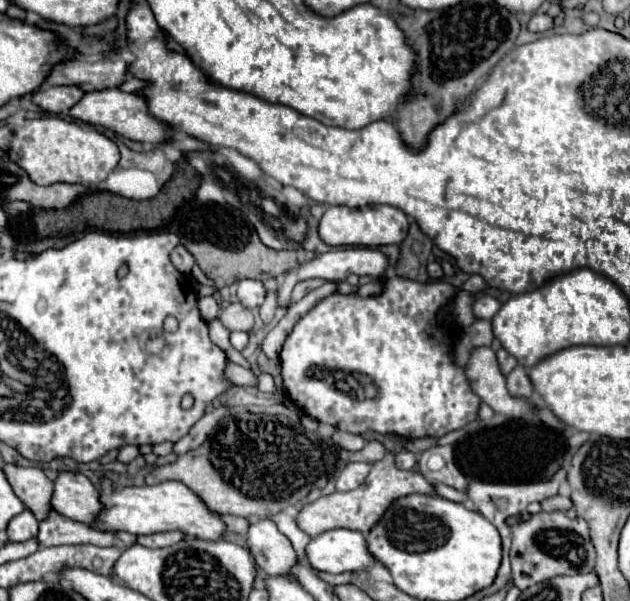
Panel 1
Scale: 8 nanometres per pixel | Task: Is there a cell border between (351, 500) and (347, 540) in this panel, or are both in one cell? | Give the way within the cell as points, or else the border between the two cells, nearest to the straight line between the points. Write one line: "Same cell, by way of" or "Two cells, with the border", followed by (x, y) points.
Two cells, with the border (311, 538), (317, 537), (318, 535), (328, 532), (332, 529), (353, 529), (357, 532), (365, 534)

